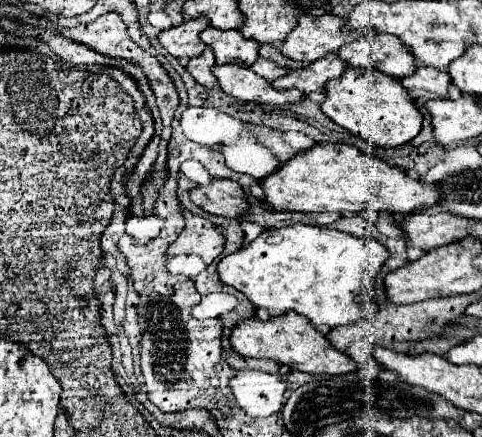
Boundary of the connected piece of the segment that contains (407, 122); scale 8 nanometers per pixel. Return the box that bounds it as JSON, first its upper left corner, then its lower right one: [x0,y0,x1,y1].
[322,68,422,148]

